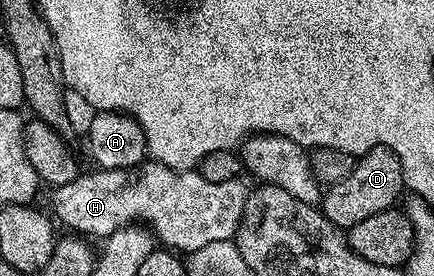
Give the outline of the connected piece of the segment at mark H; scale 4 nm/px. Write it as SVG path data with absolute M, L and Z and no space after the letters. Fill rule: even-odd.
M144 162L136 168L94 171L52 191L55 193L51 196L50 211L72 233L105 238L126 224L140 224L154 232L160 245L179 254L192 254L211 242L230 240L239 231L249 195L246 179L205 182L198 171L178 172L154 162Z

